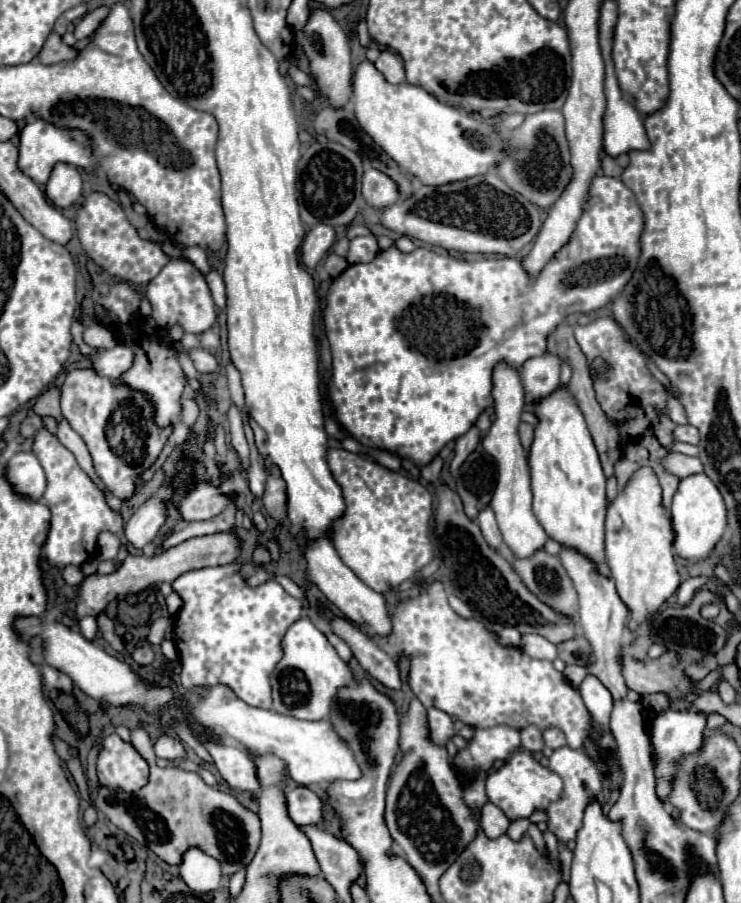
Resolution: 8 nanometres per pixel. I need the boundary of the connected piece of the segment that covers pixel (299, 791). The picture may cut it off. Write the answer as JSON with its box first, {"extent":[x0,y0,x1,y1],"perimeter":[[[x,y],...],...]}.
{"extent":[286,787,324,827],"perimeter":[[[296,787],[286,793],[288,813],[300,827],[324,825],[324,801],[308,787]]]}

